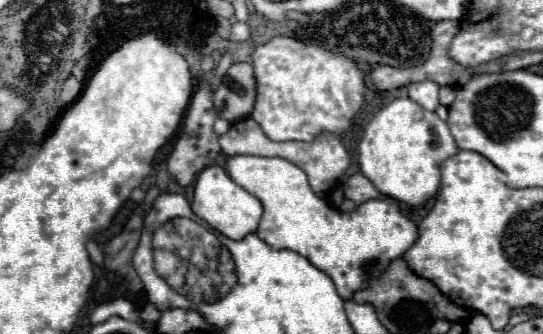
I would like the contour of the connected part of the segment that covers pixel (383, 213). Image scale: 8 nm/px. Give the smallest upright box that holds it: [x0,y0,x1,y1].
[225,156,419,300]

